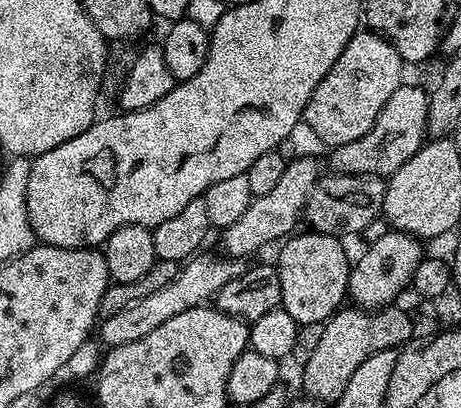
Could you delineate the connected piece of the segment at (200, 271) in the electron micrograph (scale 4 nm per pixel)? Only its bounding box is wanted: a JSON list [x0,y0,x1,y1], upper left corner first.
[100,254,244,349]

